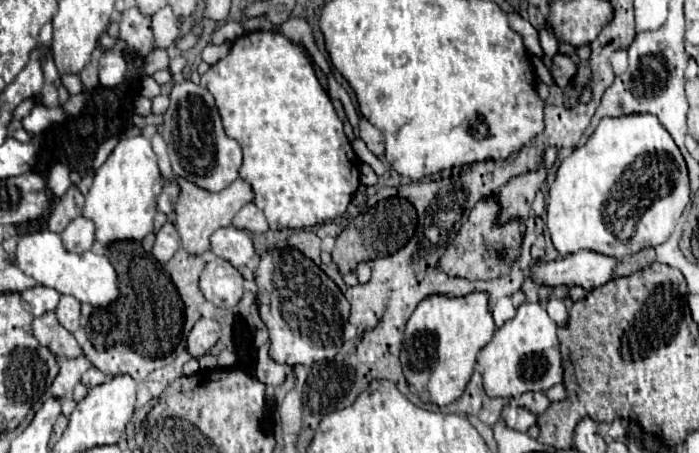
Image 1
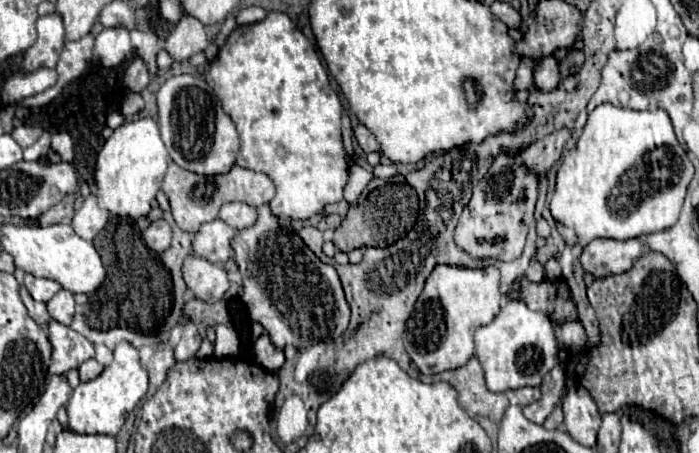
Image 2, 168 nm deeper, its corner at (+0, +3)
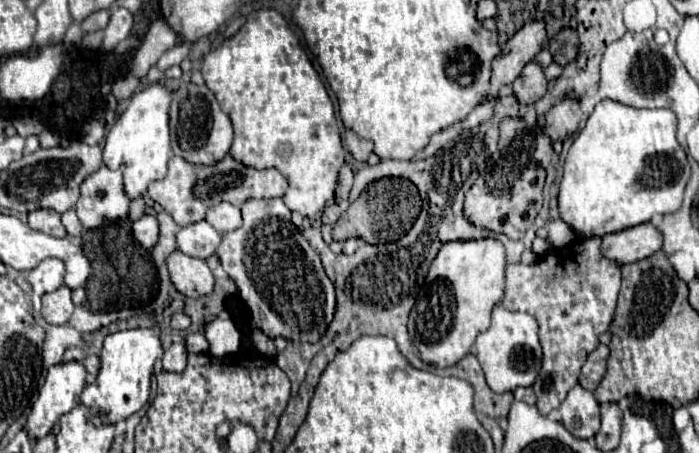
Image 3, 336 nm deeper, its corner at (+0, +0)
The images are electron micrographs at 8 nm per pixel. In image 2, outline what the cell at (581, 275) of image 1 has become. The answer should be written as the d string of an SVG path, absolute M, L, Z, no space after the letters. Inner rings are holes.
M597 238L583 248L579 262L583 272L593 274L595 278L605 278L627 272L641 256L641 252L643 246L639 238L625 242L615 242L611 238Z

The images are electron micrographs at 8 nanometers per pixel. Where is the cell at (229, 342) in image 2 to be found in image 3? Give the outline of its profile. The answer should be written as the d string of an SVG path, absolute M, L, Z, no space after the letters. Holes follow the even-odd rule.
M217 317L215 321L207 323L205 337L209 341L209 353L213 357L225 357L225 355L233 355L239 351L241 335L231 319Z

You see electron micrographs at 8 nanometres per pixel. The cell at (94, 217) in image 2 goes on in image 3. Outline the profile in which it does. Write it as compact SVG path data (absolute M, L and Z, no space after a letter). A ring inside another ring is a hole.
M101 165L87 175L81 183L81 195L77 201L77 217L85 229L95 229L103 219L125 219L131 199L123 189L123 169L111 171Z

